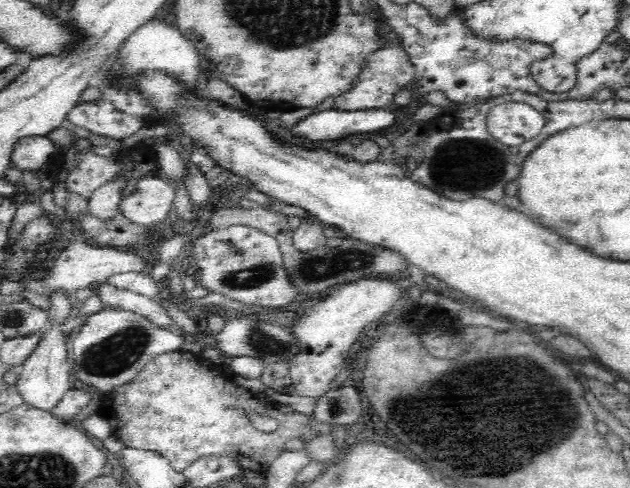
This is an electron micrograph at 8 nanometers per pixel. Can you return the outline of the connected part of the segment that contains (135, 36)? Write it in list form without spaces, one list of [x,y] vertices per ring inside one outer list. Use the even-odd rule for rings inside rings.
[[[154,16],[125,39],[118,54],[126,59],[127,67],[135,68],[135,71],[142,71],[145,68],[164,69],[170,71],[171,75],[178,75],[183,83],[191,84],[191,87],[196,83],[199,53],[195,45],[185,38],[177,26],[169,25]]]

